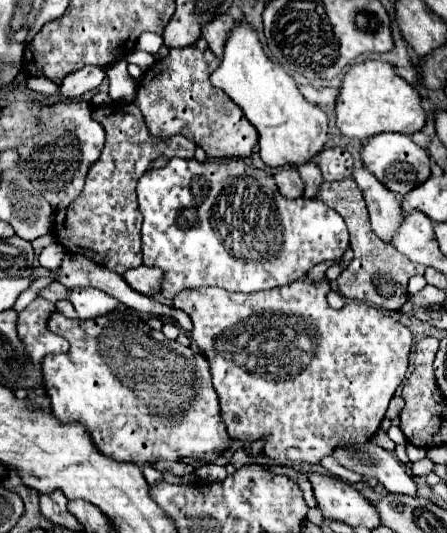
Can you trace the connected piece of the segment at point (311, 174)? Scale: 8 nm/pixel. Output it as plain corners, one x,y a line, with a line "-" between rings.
309,162
309,164
303,164
299,166
299,174
305,182
305,188
303,198
313,198
316,193
319,192
319,186
323,184
323,176
321,176
321,170
315,162

